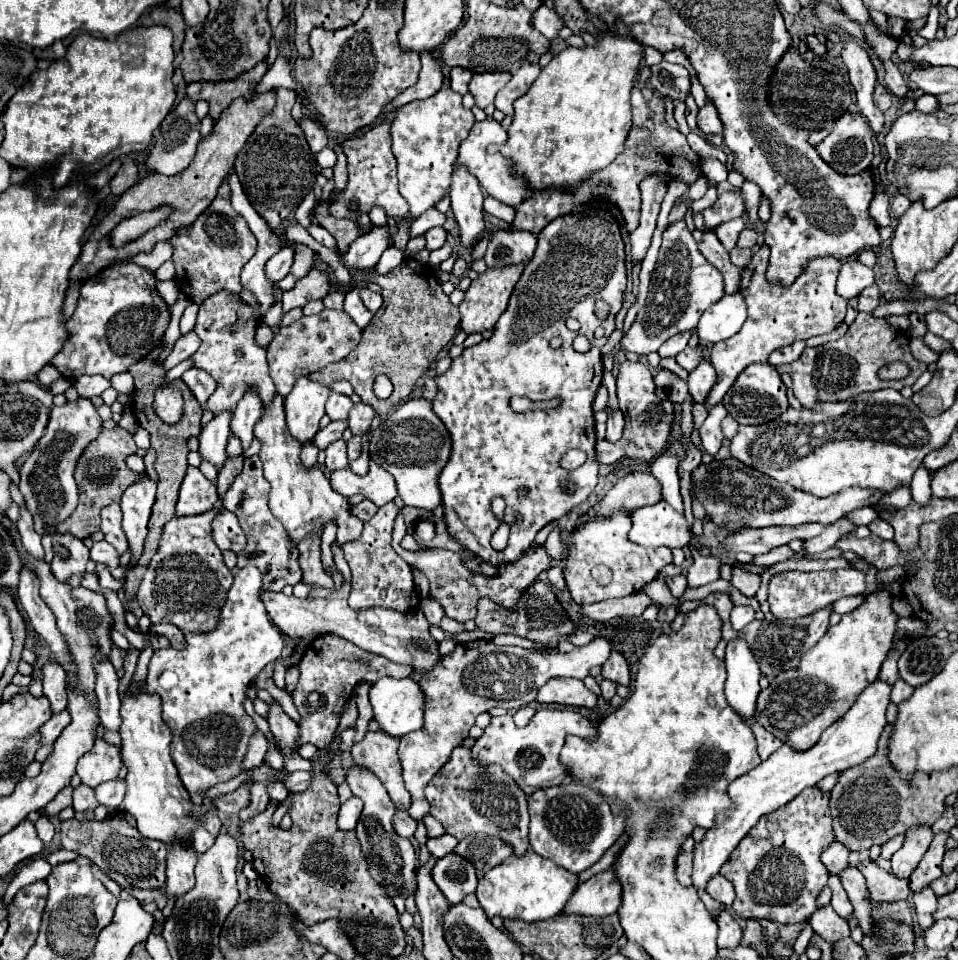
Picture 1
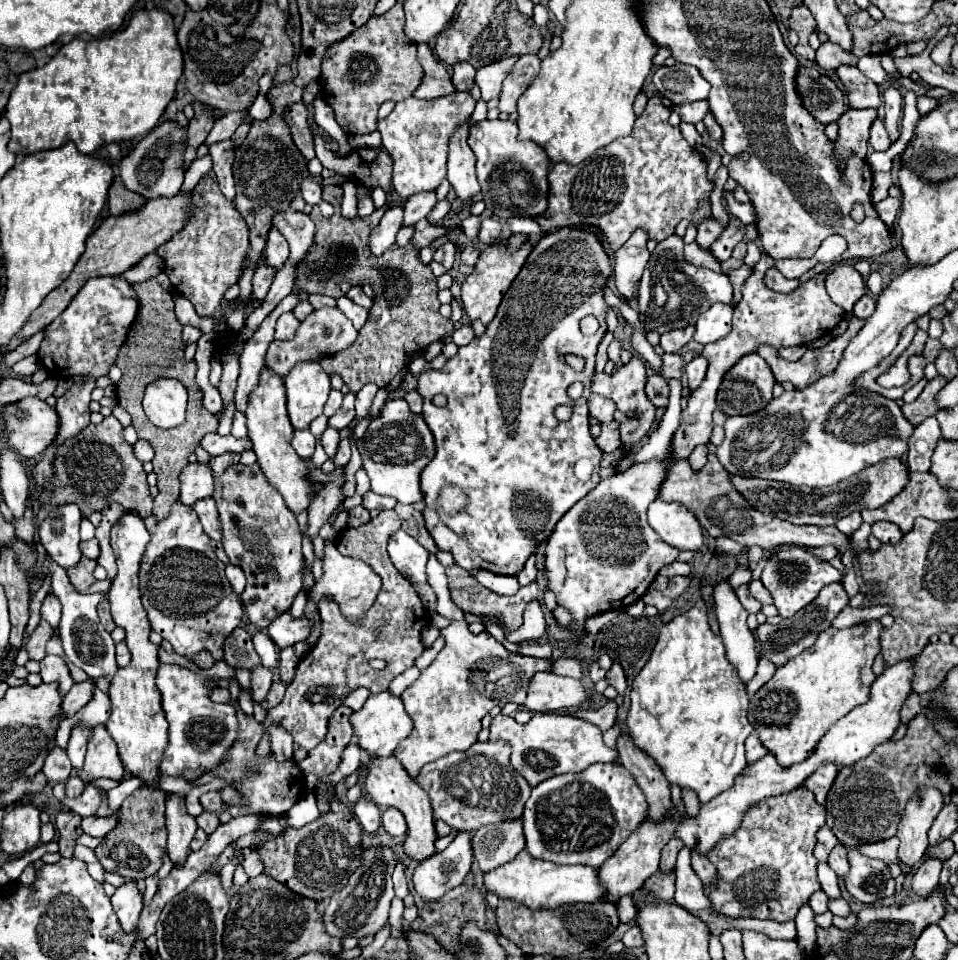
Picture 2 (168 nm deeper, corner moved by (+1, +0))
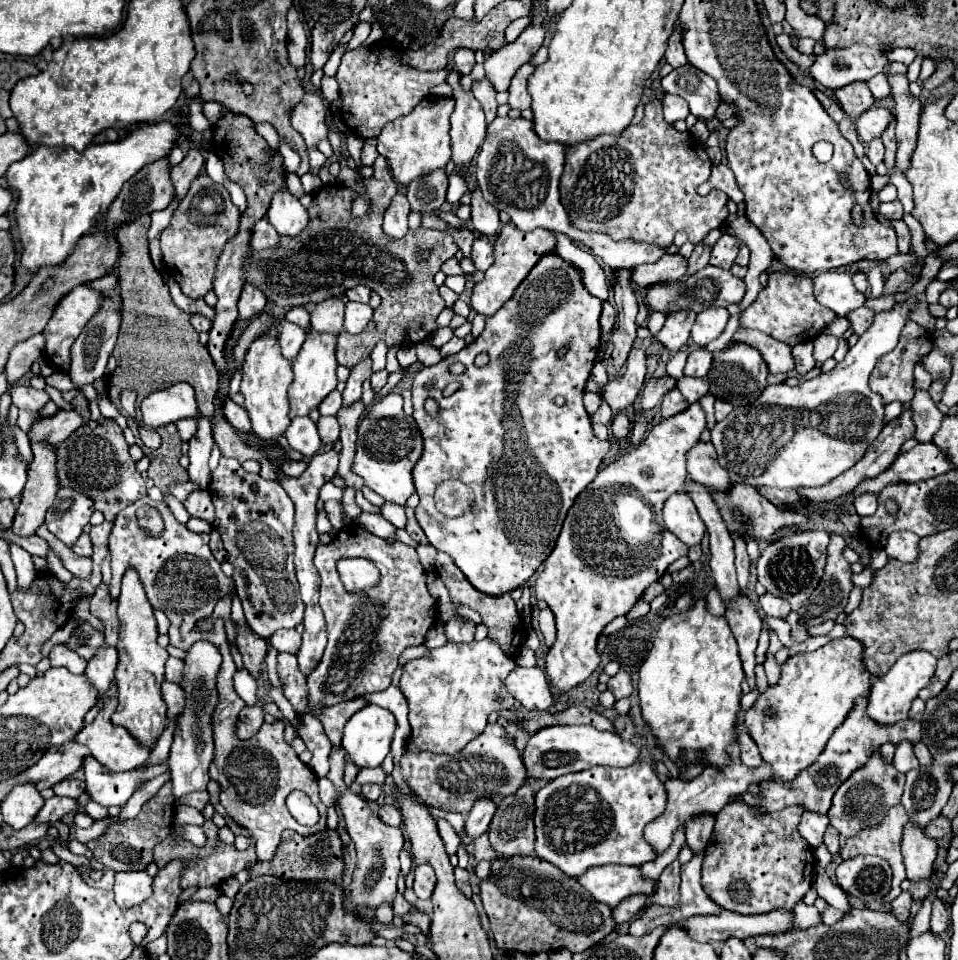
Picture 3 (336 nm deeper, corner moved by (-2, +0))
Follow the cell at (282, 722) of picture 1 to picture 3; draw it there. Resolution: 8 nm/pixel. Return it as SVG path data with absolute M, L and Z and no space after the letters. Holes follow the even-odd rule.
M237 624L237 648L243 656L245 668L259 678L259 672L265 664L265 652L267 652L267 640L257 636L249 624Z

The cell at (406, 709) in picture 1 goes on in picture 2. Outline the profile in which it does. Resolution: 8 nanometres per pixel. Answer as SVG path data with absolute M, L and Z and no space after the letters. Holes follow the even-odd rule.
M390 690L378 692L378 694L370 694L366 704L354 712L350 716L352 728L354 728L354 736L358 740L358 744L368 750L370 756L390 756L394 752L394 748L398 746L400 740L404 740L406 736L410 736L414 724L412 718L408 716L408 712L404 710L402 698L392 694Z

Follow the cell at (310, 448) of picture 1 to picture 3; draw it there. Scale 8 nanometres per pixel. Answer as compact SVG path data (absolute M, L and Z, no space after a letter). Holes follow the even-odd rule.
M309 416L293 418L289 428L285 430L285 436L287 436L287 442L291 444L291 448L301 452L305 458L315 456L321 448L321 438L317 434L315 422Z

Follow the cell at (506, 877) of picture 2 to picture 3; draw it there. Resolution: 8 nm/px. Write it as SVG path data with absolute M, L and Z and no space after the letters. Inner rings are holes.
M597 866L585 872L585 876L579 876L579 882L611 908L629 896L653 896L659 884L657 880L643 876L635 866Z

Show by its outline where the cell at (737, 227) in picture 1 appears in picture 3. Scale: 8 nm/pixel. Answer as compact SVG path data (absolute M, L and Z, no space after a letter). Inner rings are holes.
M723 232L723 236L719 238L719 242L717 242L717 244L713 246L713 250L711 250L711 262L709 262L709 264L729 270L729 268L733 266L733 262L735 262L737 252L739 252L737 240L735 240L731 234Z

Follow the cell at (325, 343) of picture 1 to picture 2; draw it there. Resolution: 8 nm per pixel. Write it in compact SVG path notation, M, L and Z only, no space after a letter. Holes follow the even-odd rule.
M338 308L314 310L306 320L300 322L292 340L274 340L266 352L266 366L278 376L286 376L300 362L318 362L340 350L346 350L358 336L354 324Z

